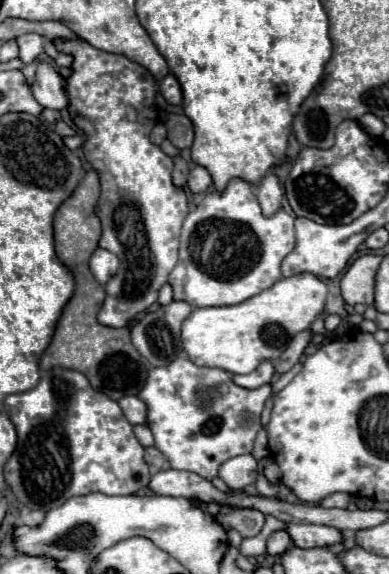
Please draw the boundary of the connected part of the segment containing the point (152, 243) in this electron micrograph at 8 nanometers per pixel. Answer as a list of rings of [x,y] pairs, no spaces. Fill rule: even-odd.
[[[55,40],[54,45],[57,46],[57,50],[71,52],[75,56],[75,62],[71,66],[73,74],[67,78],[69,112],[77,128],[85,134],[83,154],[101,180],[101,196],[95,206],[95,214],[103,224],[103,236],[99,246],[113,252],[119,258],[117,274],[109,280],[109,284],[105,284],[107,296],[97,314],[97,322],[111,328],[123,328],[135,314],[157,302],[161,286],[167,282],[169,272],[177,264],[179,232],[185,220],[185,190],[175,186],[171,180],[173,160],[149,140],[151,128],[157,124],[159,118],[155,108],[155,94],[159,90],[159,84],[151,80],[151,74],[143,66],[131,62],[129,58],[97,50],[85,40]]]

